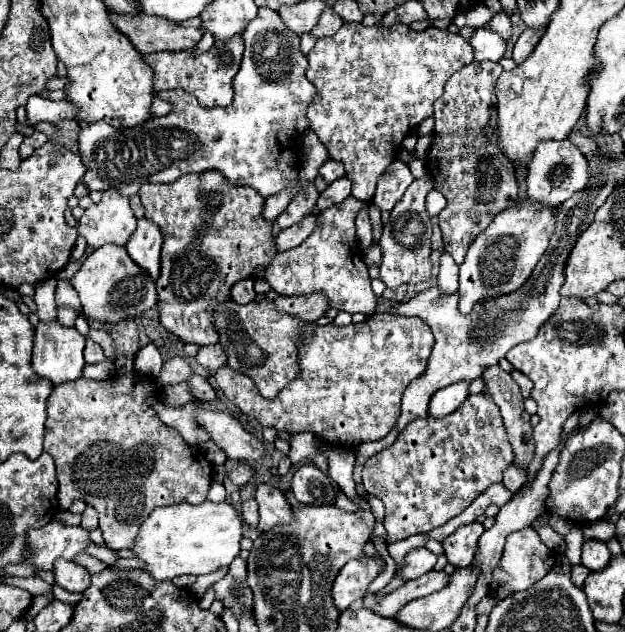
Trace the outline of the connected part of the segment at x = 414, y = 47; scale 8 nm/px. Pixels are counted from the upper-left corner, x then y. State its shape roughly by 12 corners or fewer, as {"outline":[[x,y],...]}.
{"outline":[[343,25],[309,51],[309,129],[371,201],[469,39]]}

